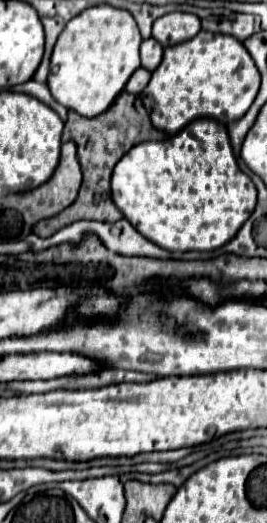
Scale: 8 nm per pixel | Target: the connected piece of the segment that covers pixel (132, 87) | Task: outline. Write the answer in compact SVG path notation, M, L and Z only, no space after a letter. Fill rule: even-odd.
M139 66L135 72L133 72L133 76L131 76L131 80L127 82L127 92L131 92L131 94L141 94L143 90L145 90L145 86L149 84L149 78L151 78L151 72L147 70L147 68L143 68L143 66Z

